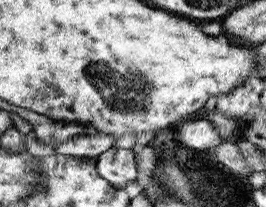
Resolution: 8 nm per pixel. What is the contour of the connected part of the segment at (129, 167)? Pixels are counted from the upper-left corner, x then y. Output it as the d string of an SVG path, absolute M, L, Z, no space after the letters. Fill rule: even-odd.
M111 148L97 157L98 172L119 189L125 189L129 181L137 179L135 152L130 149Z

